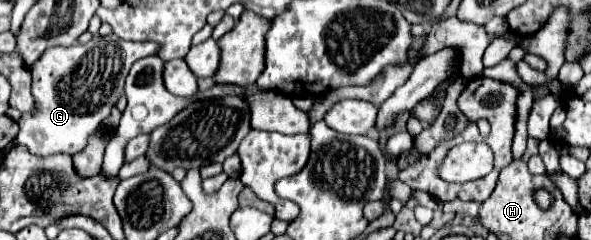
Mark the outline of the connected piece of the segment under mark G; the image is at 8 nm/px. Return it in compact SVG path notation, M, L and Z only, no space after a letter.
M117 35L93 37L87 45L51 47L31 67L35 111L21 115L17 143L27 147L33 155L45 157L53 153L75 155L87 145L87 137L95 133L97 125L109 117L111 105L121 97L125 77L131 65L147 55L153 55L157 45L151 41L129 43Z

